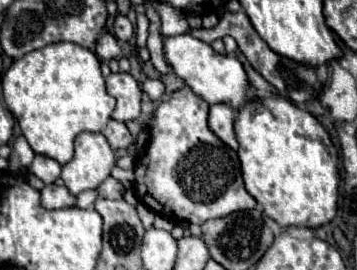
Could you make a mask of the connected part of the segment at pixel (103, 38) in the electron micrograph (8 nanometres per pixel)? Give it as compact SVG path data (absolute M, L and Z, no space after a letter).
M102 32L100 38L98 38L98 42L96 42L96 54L102 60L118 58L120 56L120 44L118 44L118 40L110 32Z

